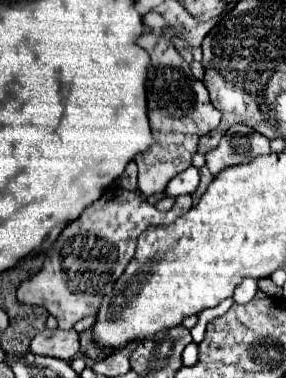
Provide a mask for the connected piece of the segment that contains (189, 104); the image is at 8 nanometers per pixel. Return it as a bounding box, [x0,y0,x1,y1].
[135,31,221,195]

